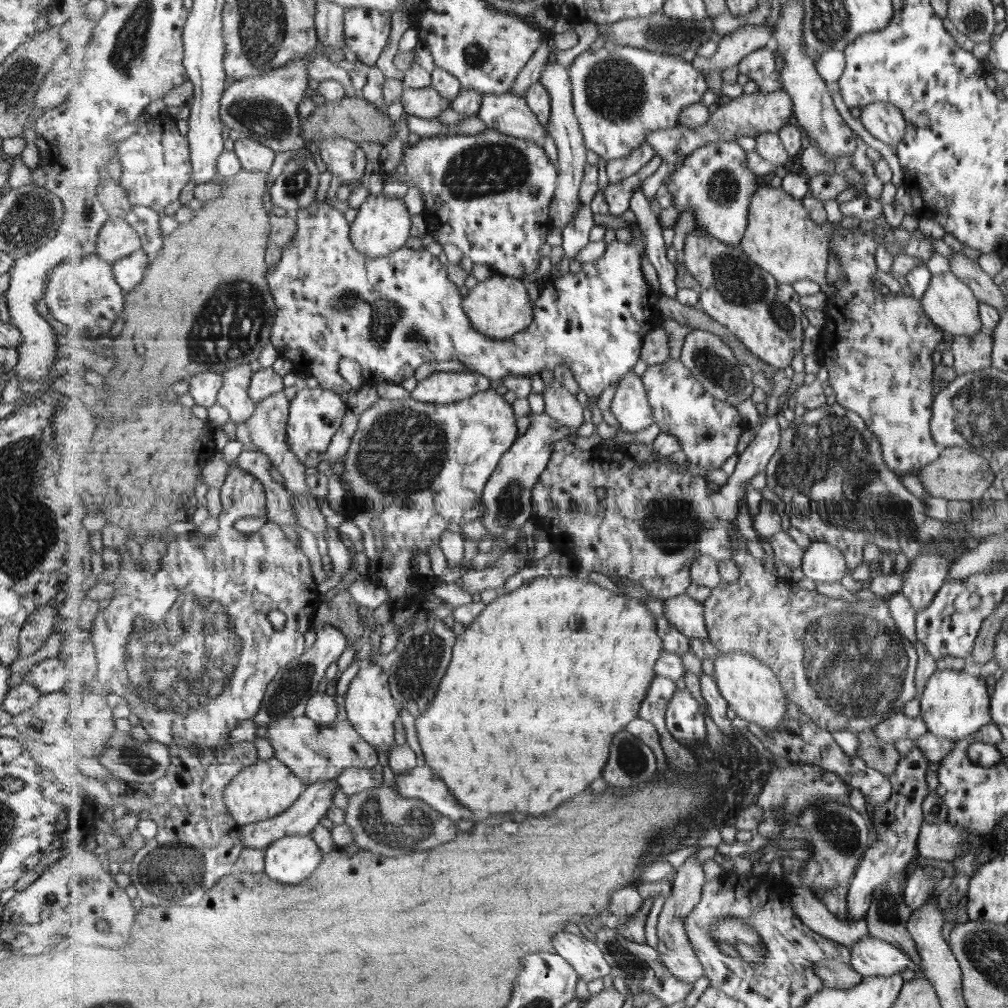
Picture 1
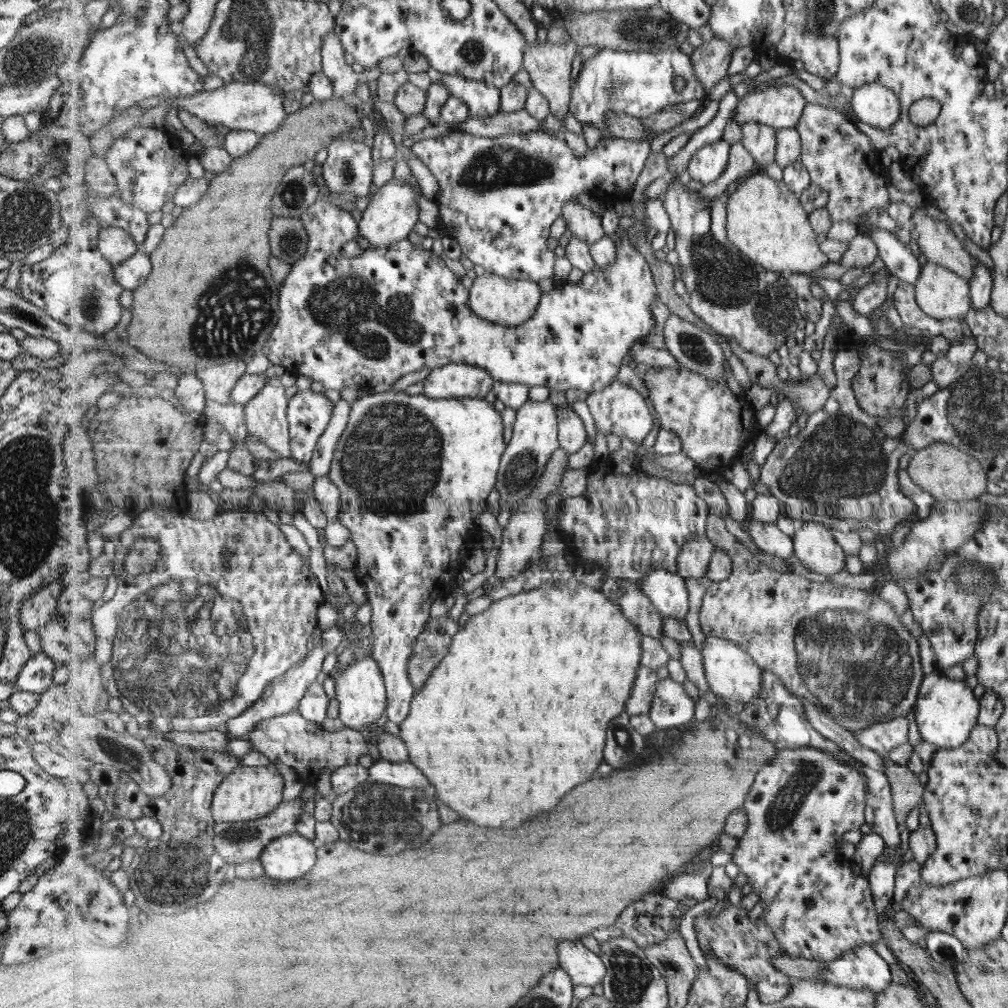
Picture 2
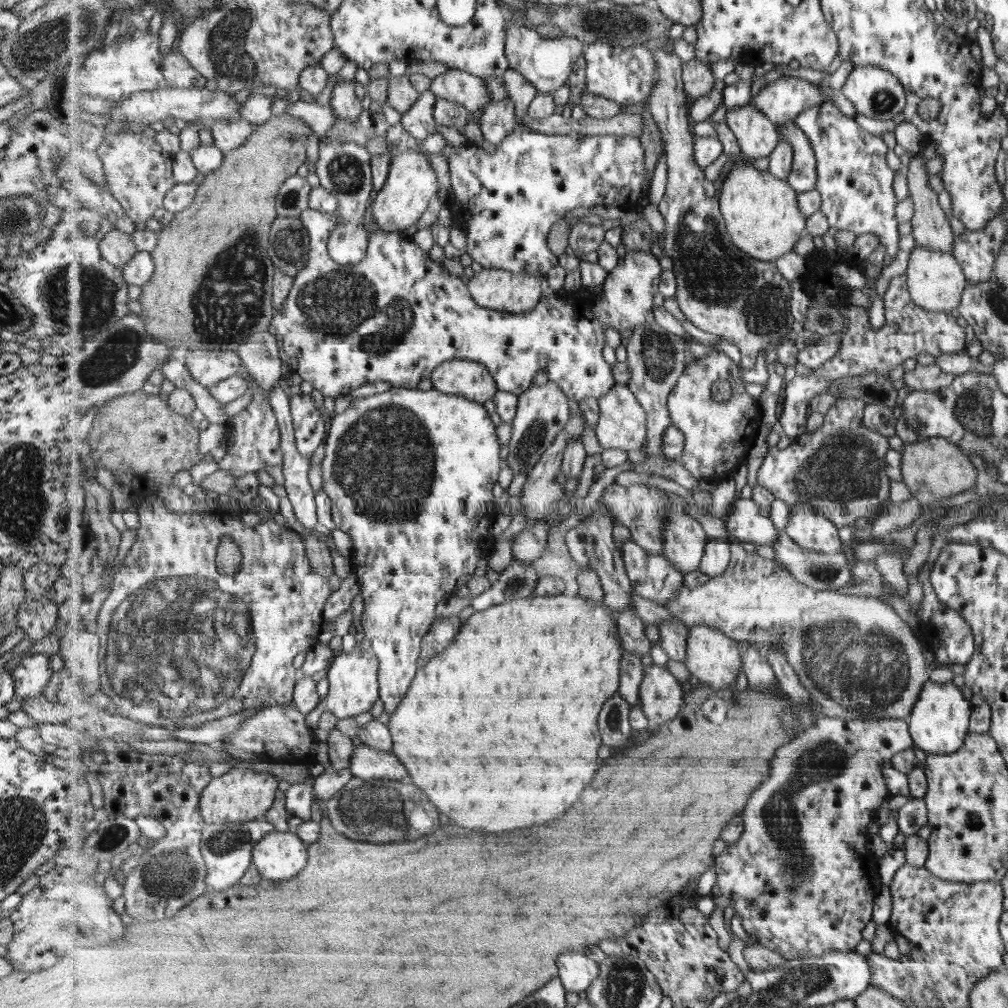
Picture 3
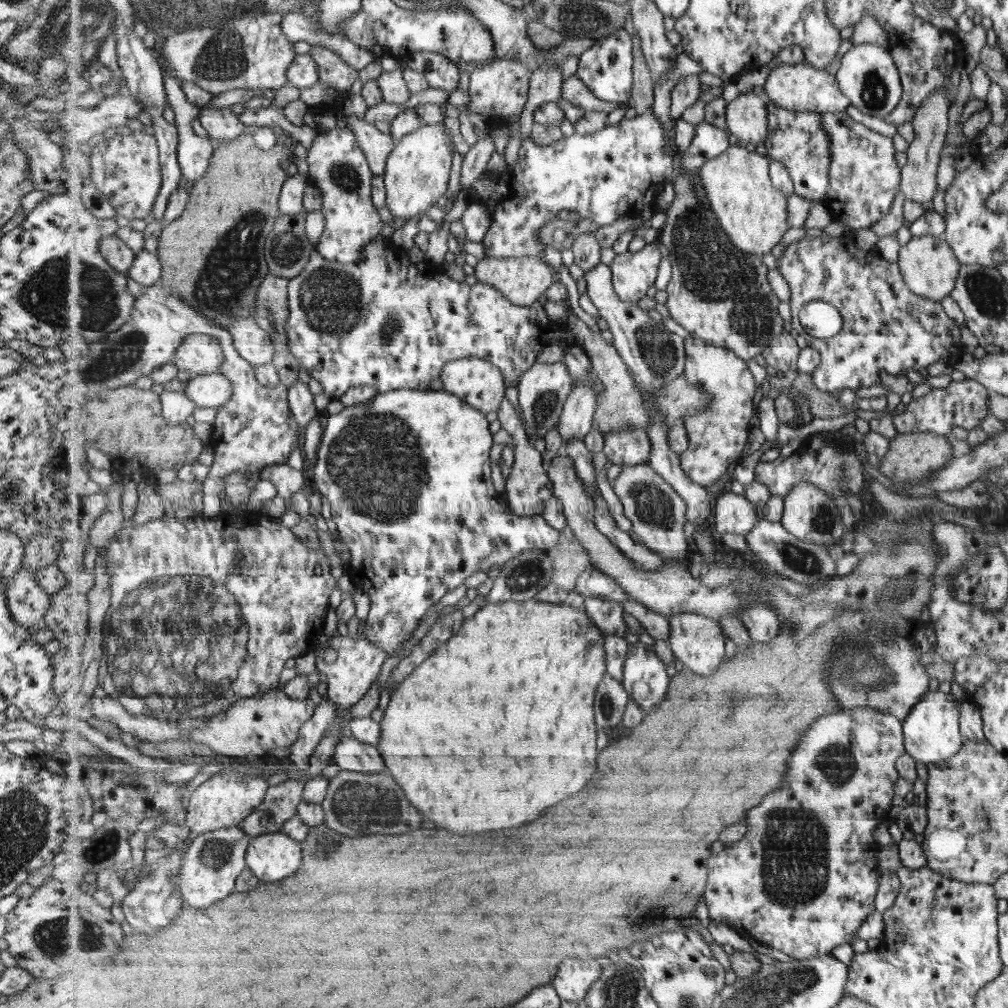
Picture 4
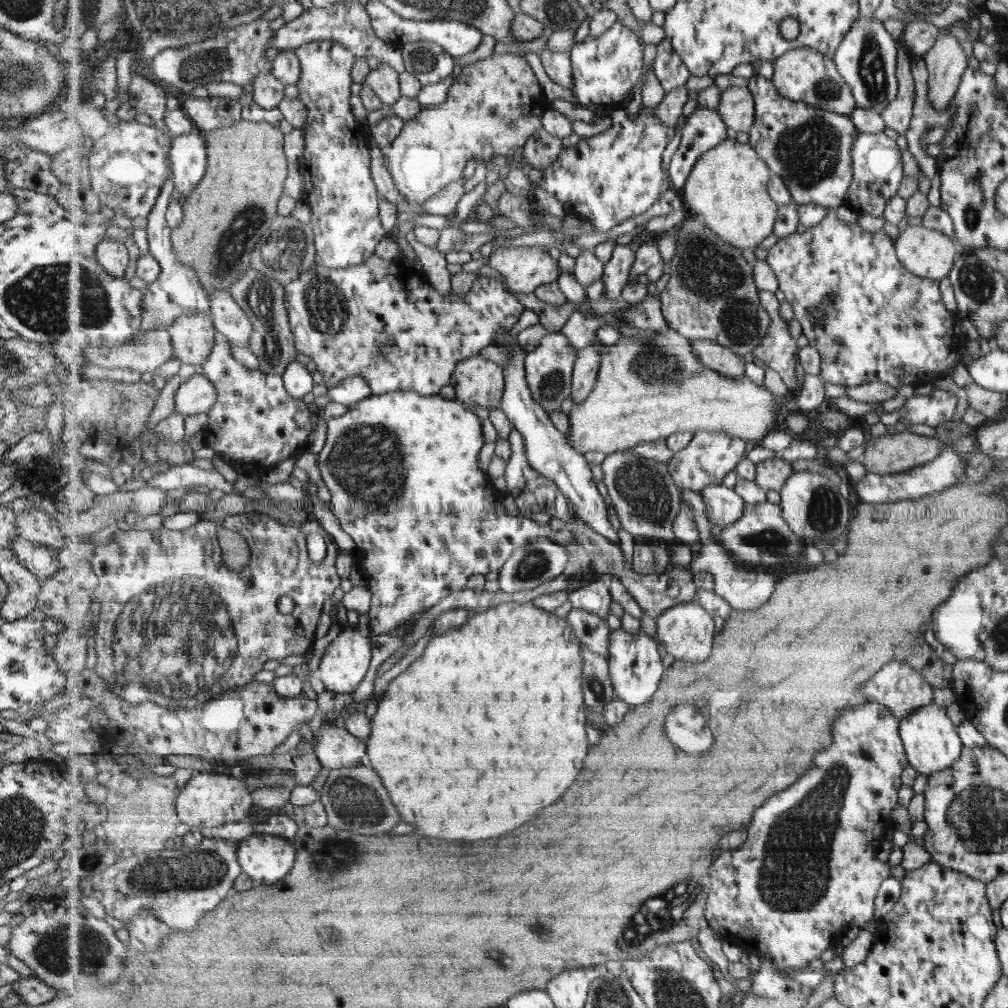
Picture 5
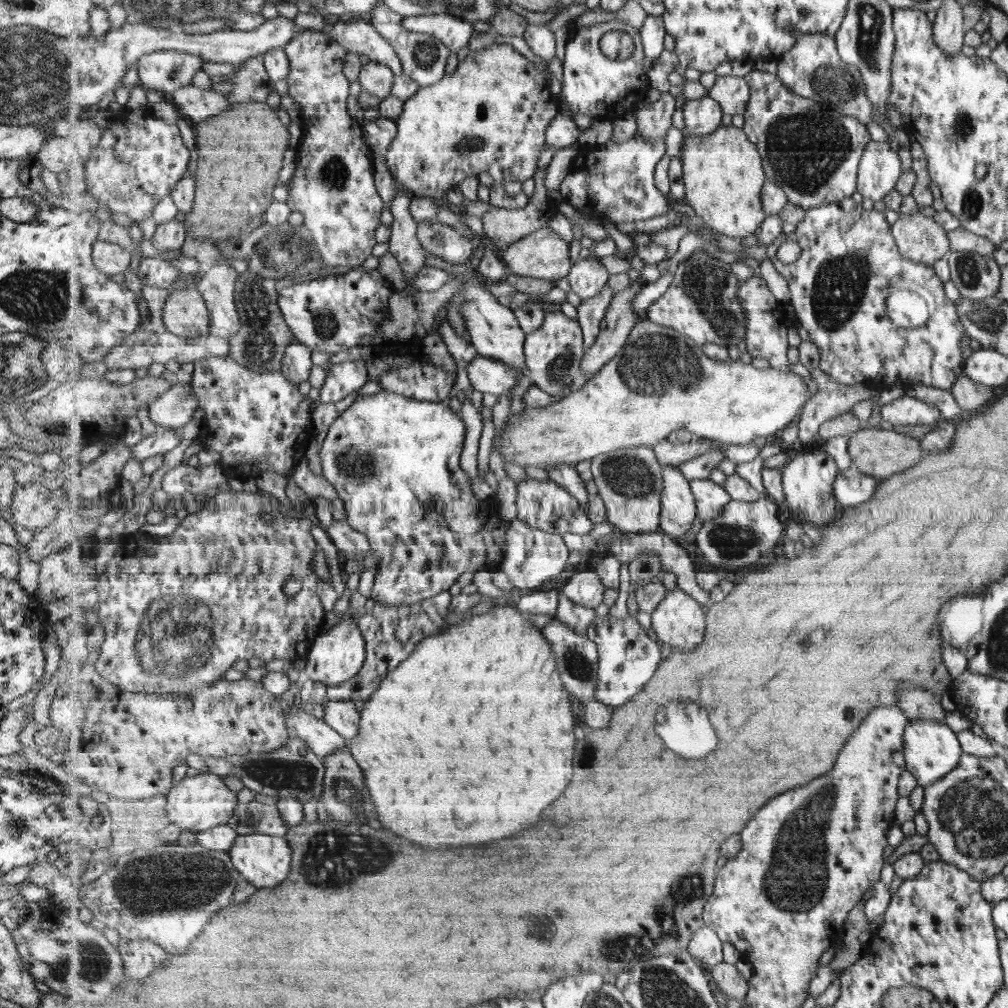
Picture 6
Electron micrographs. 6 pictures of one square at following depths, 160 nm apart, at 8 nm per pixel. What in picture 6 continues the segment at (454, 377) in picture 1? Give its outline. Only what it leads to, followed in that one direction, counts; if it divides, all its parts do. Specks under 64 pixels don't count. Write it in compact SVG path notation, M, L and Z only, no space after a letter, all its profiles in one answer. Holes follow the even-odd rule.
M479 355L473 359L467 368L467 373L473 390L481 393L503 396L513 392L513 389L519 385L517 370L487 356Z

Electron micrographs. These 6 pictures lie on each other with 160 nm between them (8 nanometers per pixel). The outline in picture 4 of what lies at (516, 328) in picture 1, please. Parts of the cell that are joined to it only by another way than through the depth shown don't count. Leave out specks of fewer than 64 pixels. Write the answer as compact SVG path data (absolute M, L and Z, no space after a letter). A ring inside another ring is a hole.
M485 256L479 260L475 266L475 276L477 282L493 285L507 300L520 306L532 306L537 302L543 292L555 282L555 274L545 260L536 256L513 257L513 258L495 258Z

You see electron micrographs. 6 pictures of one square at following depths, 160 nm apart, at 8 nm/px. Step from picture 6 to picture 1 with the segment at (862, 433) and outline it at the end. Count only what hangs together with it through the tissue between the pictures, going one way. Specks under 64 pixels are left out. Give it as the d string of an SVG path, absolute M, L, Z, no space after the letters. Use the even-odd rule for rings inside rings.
M960 447L942 448L939 458L928 466L921 467L916 472L916 476L926 494L935 498L945 500L959 500L978 502L981 494L987 490L987 486L991 486L992 480L995 478L992 472L989 460L980 454L969 452L967 449Z

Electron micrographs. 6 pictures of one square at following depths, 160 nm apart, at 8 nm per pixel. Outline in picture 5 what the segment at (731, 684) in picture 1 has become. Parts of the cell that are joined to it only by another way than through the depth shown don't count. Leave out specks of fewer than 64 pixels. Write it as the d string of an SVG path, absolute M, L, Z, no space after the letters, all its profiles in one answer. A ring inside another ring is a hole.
M697 602L677 603L673 608L668 608L656 620L657 637L664 643L667 652L675 660L684 659L693 663L706 661L711 655L714 645L715 620L713 615Z

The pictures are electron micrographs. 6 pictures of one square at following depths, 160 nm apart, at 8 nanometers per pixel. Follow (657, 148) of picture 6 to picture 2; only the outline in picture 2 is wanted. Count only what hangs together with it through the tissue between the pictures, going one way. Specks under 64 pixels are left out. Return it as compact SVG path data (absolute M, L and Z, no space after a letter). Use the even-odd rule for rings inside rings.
M534 131L528 134L501 135L497 138L476 137L469 133L451 132L449 135L439 136L437 138L421 139L414 143L409 150L412 150L414 156L419 158L425 166L431 170L431 173L437 178L439 184L439 193L436 196L436 204L439 207L441 216L440 228L449 237L459 241L462 254L471 260L474 264L478 264L489 273L495 273L512 279L530 280L539 282L539 280L547 280L555 274L555 252L549 250L549 234L551 234L551 226L555 224L555 220L561 217L564 206L573 199L579 198L581 194L585 194L587 190L593 186L593 190L597 192L606 191L611 199L629 199L632 195L637 181L645 168L647 159L652 151L652 144L649 141L627 140L619 137L611 137L610 139L601 139L599 144L582 156L577 156L572 148L569 148L568 141L563 135L554 137L544 131Z

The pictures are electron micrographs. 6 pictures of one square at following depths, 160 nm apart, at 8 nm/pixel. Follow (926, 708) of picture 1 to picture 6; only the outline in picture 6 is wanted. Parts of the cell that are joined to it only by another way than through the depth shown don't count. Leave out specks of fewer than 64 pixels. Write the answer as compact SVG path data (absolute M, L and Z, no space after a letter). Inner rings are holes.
M910 719L904 734L904 753L906 770L913 774L917 785L924 787L941 779L944 774L955 768L962 752L956 734L945 722Z

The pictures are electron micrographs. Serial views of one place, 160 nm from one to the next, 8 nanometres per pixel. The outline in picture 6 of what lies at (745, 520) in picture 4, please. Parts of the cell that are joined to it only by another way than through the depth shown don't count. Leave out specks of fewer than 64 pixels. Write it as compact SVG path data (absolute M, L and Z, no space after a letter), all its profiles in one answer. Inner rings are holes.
M711 479L694 480L690 485L697 501L697 516L701 521L721 516L725 506L732 501L730 492Z

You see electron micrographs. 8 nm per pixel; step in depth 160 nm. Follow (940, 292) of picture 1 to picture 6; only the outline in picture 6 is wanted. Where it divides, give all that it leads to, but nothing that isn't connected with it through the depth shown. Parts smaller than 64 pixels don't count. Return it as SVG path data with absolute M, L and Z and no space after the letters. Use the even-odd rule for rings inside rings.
M925 211L899 216L892 224L892 233L896 237L900 254L913 262L932 266L938 258L946 257L950 252L947 233L933 220L933 217L928 217Z

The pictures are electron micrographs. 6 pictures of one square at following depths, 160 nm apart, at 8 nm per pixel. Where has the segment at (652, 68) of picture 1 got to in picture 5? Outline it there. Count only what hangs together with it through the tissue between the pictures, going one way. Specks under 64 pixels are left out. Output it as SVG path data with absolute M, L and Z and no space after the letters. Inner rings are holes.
M617 21L600 37L587 36L570 50L574 78L574 96L585 109L595 112L605 104L623 105L629 101L633 86L639 84L643 72L645 44L640 36Z

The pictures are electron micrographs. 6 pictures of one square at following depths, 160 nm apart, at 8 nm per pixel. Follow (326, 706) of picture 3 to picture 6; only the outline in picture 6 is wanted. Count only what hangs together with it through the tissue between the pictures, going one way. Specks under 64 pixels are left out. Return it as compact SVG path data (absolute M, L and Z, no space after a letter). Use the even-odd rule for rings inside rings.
M343 618L328 631L323 632L316 638L307 656L307 663L303 676L328 686L347 683L359 674L363 668L365 659L368 656L366 651L366 640L364 633L359 630L357 620Z

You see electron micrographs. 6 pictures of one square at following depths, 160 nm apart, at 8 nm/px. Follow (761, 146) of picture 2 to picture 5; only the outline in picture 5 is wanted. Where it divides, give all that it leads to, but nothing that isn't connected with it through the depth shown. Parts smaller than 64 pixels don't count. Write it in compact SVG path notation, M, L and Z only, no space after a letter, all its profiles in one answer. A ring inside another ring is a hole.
M730 86L723 89L718 112L735 132L749 133L757 113L750 88Z

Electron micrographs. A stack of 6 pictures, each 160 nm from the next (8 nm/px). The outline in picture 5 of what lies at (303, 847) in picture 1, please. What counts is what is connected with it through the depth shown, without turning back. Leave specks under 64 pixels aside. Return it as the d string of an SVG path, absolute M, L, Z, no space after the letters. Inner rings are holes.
M261 833L242 839L237 857L254 883L271 885L291 873L297 860L297 848L290 839Z

